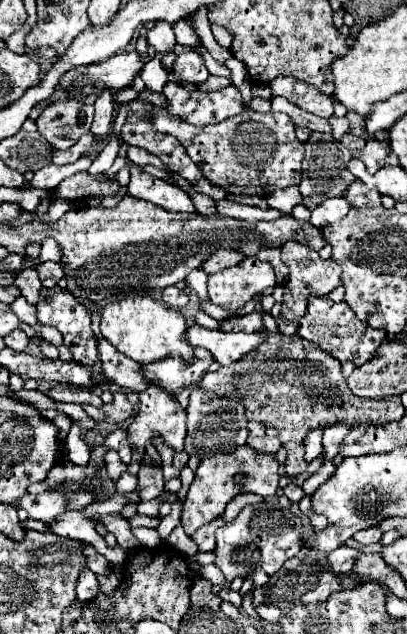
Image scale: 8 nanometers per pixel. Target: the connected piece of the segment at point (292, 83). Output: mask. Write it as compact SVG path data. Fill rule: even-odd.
M278 76L274 82L270 82L270 88L274 96L288 98L300 110L306 110L320 118L330 118L334 114L334 102L330 96L294 76Z

